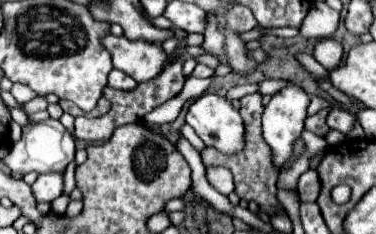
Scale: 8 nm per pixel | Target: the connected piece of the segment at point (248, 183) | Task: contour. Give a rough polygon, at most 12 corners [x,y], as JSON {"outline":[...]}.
{"outline":[[262,96],[240,100],[246,148],[238,156],[202,150],[204,166],[232,172],[236,194],[266,214],[276,200],[278,168],[262,136]]}

